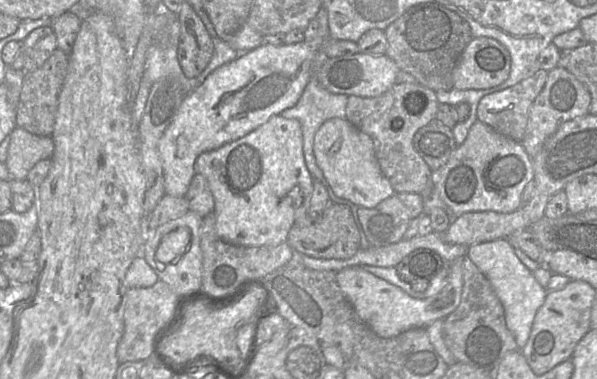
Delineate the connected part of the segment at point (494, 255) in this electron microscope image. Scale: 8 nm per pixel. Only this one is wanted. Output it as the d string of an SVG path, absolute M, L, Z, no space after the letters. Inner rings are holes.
M499 238L469 246L467 255L489 279L505 310L506 325L513 333L518 348L527 343L535 315L543 305L547 289L542 287L533 272L518 258L508 238Z

